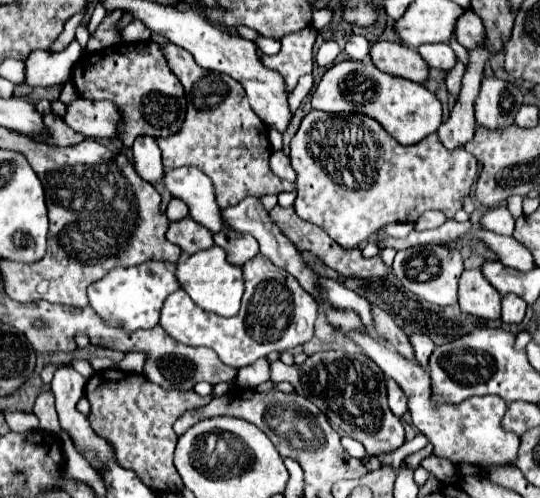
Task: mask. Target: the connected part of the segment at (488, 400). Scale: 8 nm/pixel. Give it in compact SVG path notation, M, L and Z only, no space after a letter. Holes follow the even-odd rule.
M352 331L344 333L344 337L352 343L356 343L364 355L368 355L382 371L386 377L394 379L400 389L408 397L408 409L412 423L424 433L430 443L434 445L434 453L440 457L450 459L460 473L480 473L484 465L510 465L516 459L520 439L514 433L508 433L502 427L502 417L508 409L508 403L502 397L496 395L484 395L484 397L470 397L462 401L460 405L434 405L430 401L430 377L424 367L418 363L412 363L398 355L392 347L386 347L378 339ZM466 465L466 467L460 467Z

